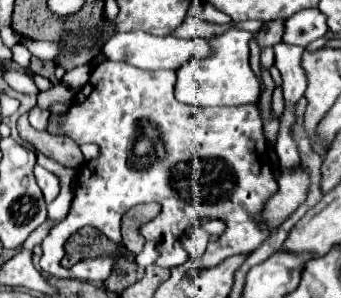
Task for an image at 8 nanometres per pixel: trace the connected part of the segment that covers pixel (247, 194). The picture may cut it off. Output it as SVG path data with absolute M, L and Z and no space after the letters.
M102 62L92 72L88 82L82 86L80 94L74 96L68 112L60 118L50 118L46 132L54 136L68 136L78 144L96 144L100 154L84 164L84 172L78 172L78 182L70 206L70 214L64 222L50 230L50 234L42 240L42 258L40 266L44 272L50 272L54 278L74 278L74 280L96 280L104 282L116 264L112 256L98 256L90 260L82 260L72 268L62 268L62 244L82 226L94 226L102 234L106 234L114 244L122 246L122 238L118 238L120 222L126 210L146 204L160 202L162 212L152 224L144 224L140 234L146 236L146 242L152 236L152 242L160 242L164 238L166 228L172 226L174 212L194 208L198 210L198 218L212 218L226 222L224 234L208 244L208 250L202 258L202 268L210 268L226 256L244 254L256 250L266 238L268 232L258 222L258 214L264 208L264 202L276 192L276 178L270 170L268 160L268 144L262 134L262 114L258 104L244 104L242 108L192 108L174 98L174 70L138 70L124 62Z

